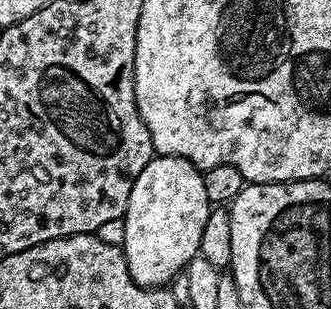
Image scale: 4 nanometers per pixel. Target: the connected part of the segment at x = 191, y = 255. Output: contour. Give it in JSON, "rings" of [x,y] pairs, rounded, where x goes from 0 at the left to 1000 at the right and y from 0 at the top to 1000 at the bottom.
{"rings":[[[483,498],[459,508],[426,570],[390,621],[390,660],[372,693],[378,777],[372,825],[390,854],[390,880],[420,926],[492,932],[514,900],[556,883],[565,858],[598,825],[607,748],[644,660],[619,634],[613,553],[571,518]]]}

